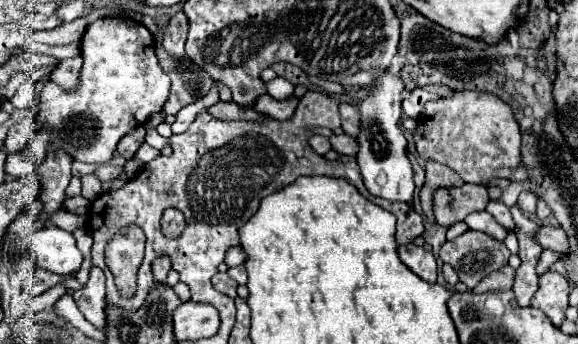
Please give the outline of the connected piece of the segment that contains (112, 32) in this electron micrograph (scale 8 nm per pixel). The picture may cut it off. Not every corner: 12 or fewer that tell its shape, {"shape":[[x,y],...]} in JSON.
{"shape":[[98,19],[76,91],[46,81],[40,145],[106,163],[168,99],[154,35]]}

